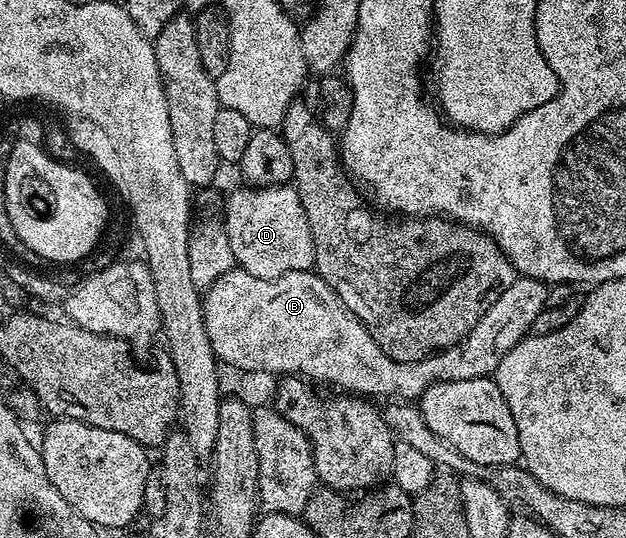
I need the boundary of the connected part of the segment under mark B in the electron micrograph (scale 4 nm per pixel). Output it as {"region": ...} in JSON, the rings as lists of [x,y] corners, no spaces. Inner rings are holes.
{"region":[[[237,268],[226,272],[226,276],[222,276],[213,286],[208,287],[202,301],[204,303],[206,336],[210,336],[210,344],[216,354],[217,363],[249,370],[250,372],[266,372],[275,376],[299,376],[316,384],[329,382],[330,385],[336,386],[332,388],[339,388],[341,391],[351,392],[356,396],[371,396],[373,399],[388,398],[384,400],[418,400],[426,392],[426,388],[430,388],[435,382],[474,380],[475,378],[487,378],[495,375],[498,364],[502,364],[502,356],[506,356],[506,352],[510,352],[510,348],[514,348],[523,338],[527,338],[532,334],[532,325],[534,320],[538,320],[538,312],[542,312],[546,308],[544,304],[545,293],[545,283],[539,282],[537,278],[518,276],[514,280],[514,284],[510,284],[510,288],[506,288],[506,292],[502,292],[502,296],[498,296],[498,300],[494,300],[494,304],[490,304],[490,308],[486,308],[486,312],[478,320],[478,324],[474,324],[472,331],[460,343],[449,346],[447,350],[438,350],[435,354],[429,354],[428,357],[422,360],[410,360],[409,362],[399,362],[390,356],[386,356],[386,352],[382,352],[382,348],[378,348],[374,336],[370,336],[368,329],[349,312],[346,304],[342,304],[342,300],[334,292],[334,288],[330,288],[330,284],[326,284],[326,280],[322,280],[322,276],[312,270],[286,272],[277,278],[259,278],[258,276],[250,276],[250,272]]]}

